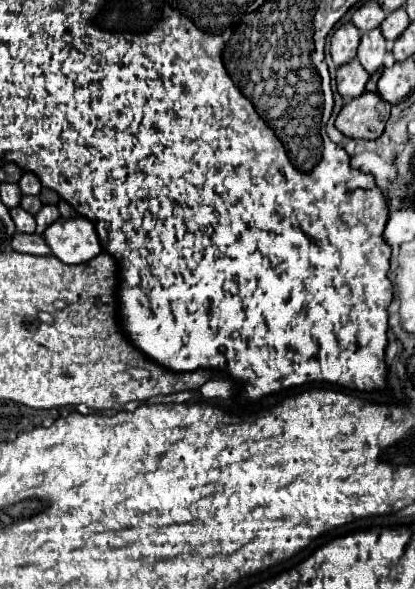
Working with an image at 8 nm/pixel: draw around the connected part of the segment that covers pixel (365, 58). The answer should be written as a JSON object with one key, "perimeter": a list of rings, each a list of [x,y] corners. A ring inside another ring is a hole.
{"perimeter":[[[373,29],[373,31],[367,31],[361,35],[357,59],[363,65],[363,69],[373,75],[377,69],[383,67],[385,51],[387,51],[385,49],[385,37],[381,35],[379,29]]]}

